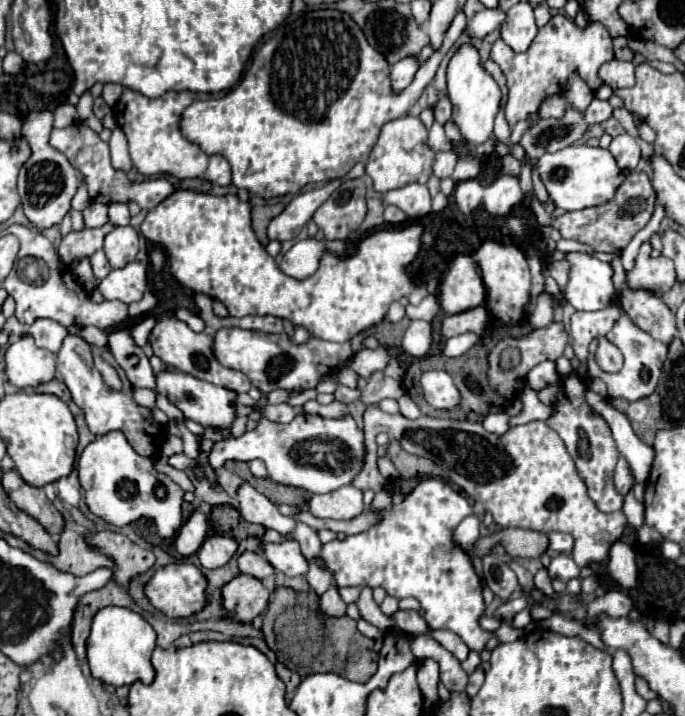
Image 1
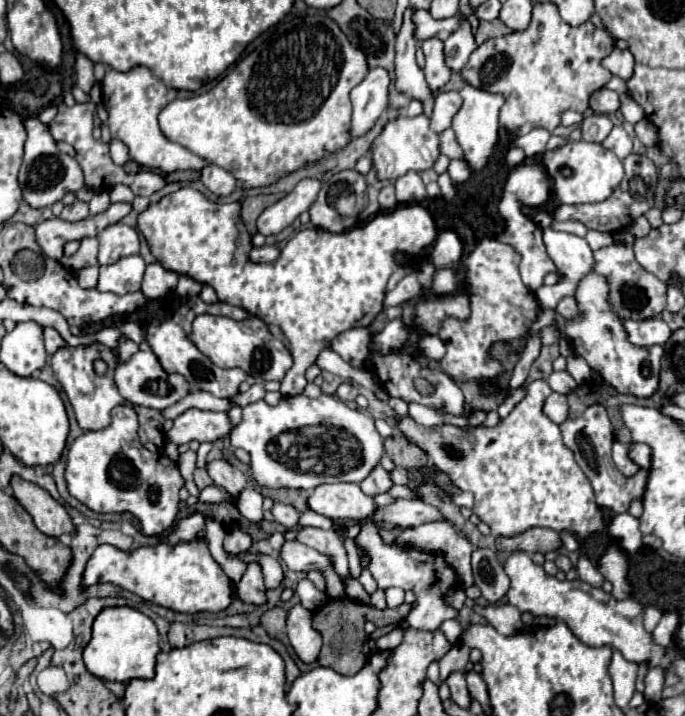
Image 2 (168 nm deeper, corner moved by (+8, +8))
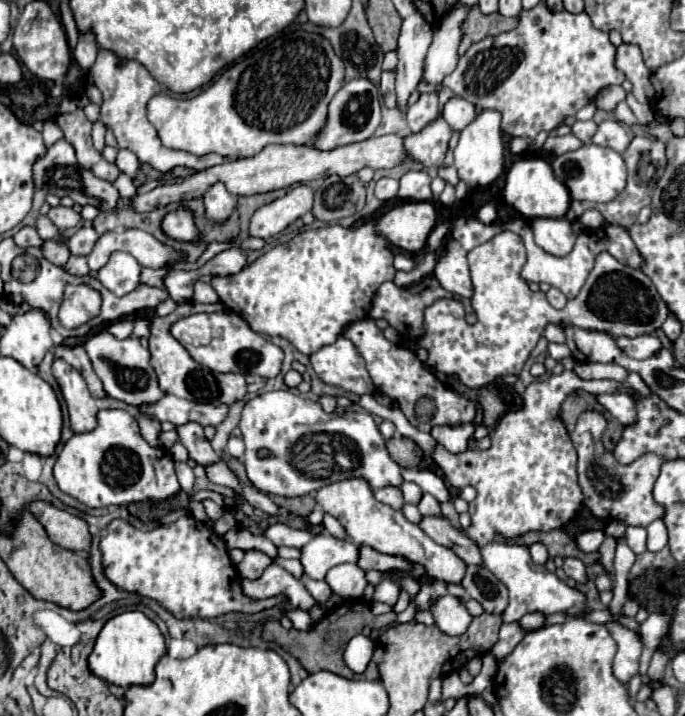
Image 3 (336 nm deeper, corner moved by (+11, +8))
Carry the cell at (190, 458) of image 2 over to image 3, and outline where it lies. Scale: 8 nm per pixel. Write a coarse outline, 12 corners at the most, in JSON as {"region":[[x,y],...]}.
{"region":[[204,500],[206,514],[210,516],[208,526],[222,516],[222,508],[212,500]]}

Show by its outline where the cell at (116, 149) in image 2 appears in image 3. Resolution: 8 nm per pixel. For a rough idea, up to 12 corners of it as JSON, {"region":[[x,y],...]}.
{"region":[[118,150],[116,166],[138,178],[140,160],[130,150]]}

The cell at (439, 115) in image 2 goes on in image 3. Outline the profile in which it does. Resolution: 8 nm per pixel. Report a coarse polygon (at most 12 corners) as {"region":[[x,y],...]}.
{"region":[[450,98],[442,118],[464,130],[476,118],[476,106],[464,98]]}

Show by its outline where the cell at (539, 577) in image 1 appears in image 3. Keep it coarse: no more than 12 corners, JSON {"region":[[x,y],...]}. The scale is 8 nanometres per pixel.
{"region":[[532,544],[530,556],[536,564],[546,564],[548,550],[544,544]]}

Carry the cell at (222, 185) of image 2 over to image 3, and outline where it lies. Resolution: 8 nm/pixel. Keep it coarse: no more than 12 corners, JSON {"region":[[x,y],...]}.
{"region":[[222,182],[204,194],[204,216],[224,224],[236,208],[236,198]]}

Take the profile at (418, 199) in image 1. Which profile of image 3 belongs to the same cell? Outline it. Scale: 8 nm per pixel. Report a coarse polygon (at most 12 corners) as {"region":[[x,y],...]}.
{"region":[[426,170],[400,178],[398,196],[432,200],[432,178]]}

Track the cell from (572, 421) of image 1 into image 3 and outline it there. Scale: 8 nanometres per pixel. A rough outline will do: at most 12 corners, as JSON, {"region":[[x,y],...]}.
{"region":[[584,412],[570,440],[584,506],[604,520],[664,518],[652,488],[664,456],[628,466],[604,450],[606,420]]}

